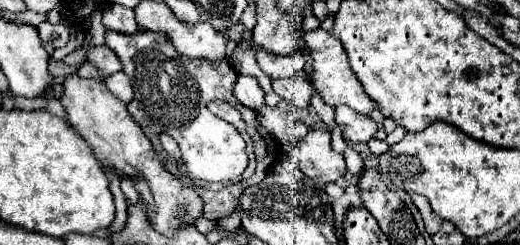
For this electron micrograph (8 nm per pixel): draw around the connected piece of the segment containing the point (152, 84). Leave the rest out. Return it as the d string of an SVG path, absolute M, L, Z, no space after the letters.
M141 31L135 35L105 33L105 39L107 39L107 47L111 47L117 53L123 65L123 73L135 77L133 79L135 97L127 105L127 109L135 117L135 121L143 127L147 137L151 137L153 145L159 145L158 134L167 132L179 143L183 153L183 165L191 177L203 181L239 181L241 173L247 167L245 141L241 139L241 135L233 125L215 117L205 105L207 101L213 99L223 99L231 103L245 119L249 137L253 141L259 139L257 113L241 105L233 97L233 85L237 81L237 73L231 67L229 59L221 59L221 61L189 59L177 53L169 37L151 31Z

